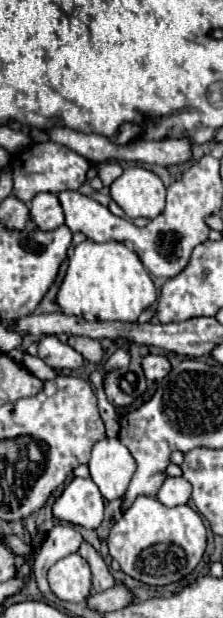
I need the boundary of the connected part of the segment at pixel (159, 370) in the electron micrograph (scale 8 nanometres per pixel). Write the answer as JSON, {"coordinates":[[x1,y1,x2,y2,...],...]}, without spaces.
{"coordinates":[[148,354,142,358,142,370,144,370,144,376,148,380,158,382,170,372,170,362,162,354]]}

